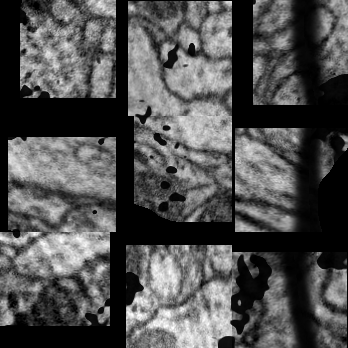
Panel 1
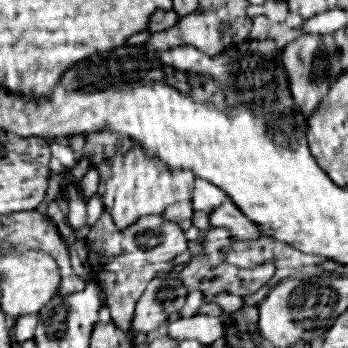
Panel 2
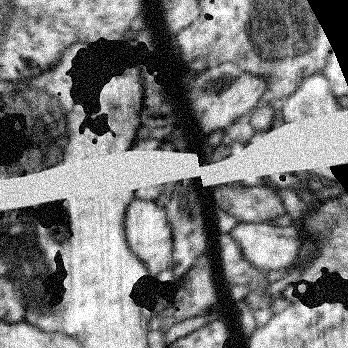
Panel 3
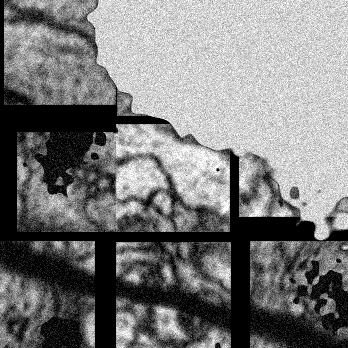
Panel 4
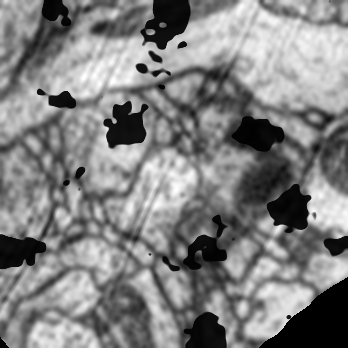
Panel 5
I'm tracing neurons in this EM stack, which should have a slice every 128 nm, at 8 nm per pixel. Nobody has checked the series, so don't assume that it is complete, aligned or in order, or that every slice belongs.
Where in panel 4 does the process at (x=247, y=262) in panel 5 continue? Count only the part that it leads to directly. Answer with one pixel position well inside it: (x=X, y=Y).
(x=120, y=328)

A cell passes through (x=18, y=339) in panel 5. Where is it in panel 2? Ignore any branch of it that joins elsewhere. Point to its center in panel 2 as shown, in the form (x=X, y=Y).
(x=29, y=283)

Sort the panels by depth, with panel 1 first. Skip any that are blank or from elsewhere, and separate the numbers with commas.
1, 4, 3, 2, 5

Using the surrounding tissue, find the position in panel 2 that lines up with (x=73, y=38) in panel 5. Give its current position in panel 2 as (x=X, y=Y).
(x=143, y=74)

